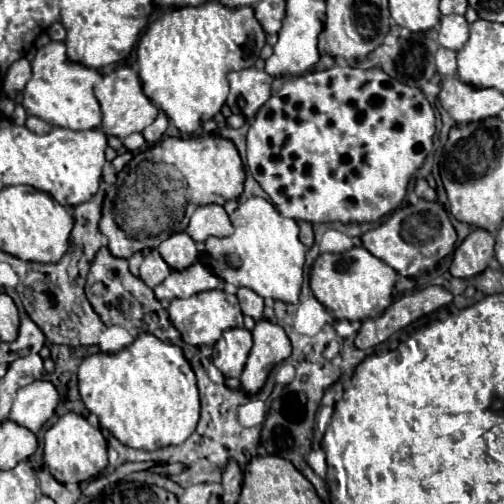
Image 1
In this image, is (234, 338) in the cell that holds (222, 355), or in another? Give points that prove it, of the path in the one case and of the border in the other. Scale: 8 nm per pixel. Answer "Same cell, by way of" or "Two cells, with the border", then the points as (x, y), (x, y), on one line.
Same cell, by way of (224, 355)

